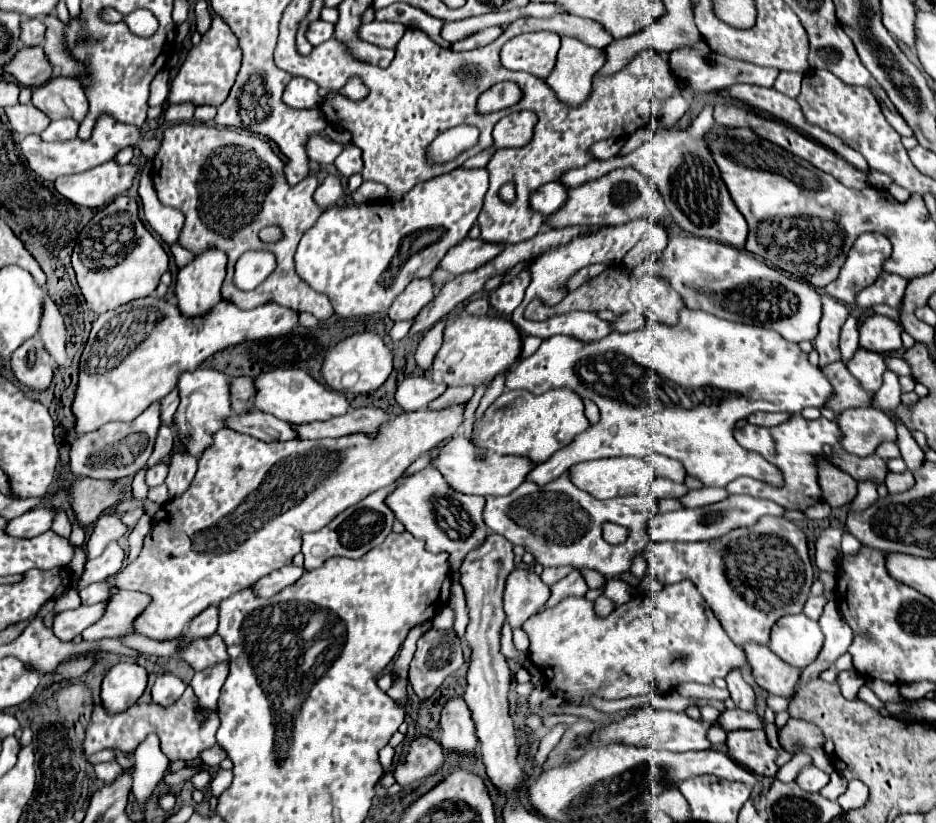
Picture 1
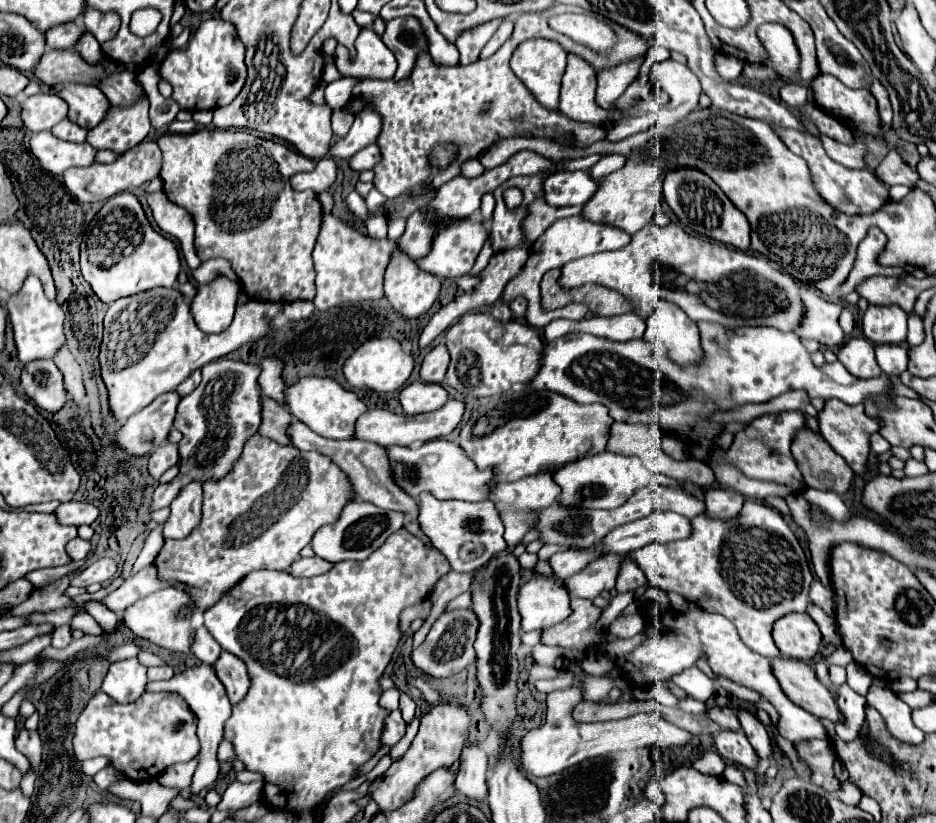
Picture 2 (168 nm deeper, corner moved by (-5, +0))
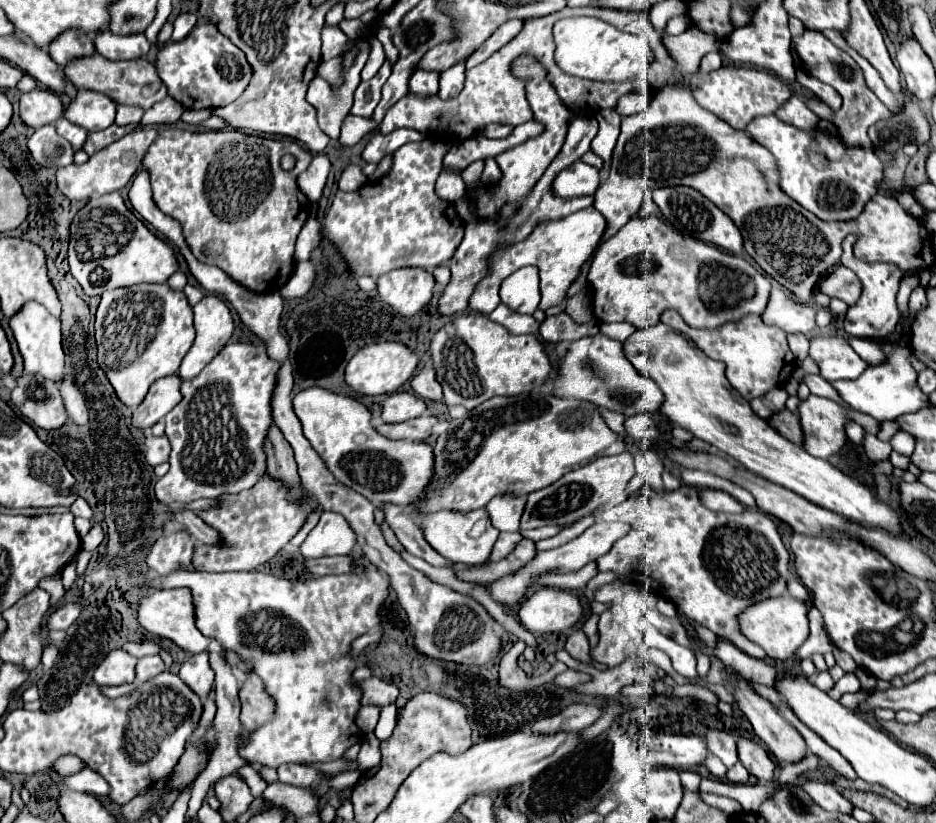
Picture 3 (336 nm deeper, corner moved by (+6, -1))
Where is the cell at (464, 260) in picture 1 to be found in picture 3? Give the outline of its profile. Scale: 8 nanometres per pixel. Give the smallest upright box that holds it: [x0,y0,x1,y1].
[295,137,465,277]

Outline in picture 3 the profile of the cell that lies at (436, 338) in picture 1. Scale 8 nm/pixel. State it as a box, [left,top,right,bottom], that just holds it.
[411,363,443,401]

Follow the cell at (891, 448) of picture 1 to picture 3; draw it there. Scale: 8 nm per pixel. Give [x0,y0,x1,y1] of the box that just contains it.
[847,423,865,447]

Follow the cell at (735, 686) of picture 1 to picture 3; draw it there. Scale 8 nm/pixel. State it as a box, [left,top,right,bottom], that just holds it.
[737,735,775,781]

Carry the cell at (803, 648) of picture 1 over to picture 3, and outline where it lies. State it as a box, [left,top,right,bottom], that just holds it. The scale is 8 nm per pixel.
[741,595,809,659]

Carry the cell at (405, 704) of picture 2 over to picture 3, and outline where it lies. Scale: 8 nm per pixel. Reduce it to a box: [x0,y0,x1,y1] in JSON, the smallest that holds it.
[359,677,399,705]

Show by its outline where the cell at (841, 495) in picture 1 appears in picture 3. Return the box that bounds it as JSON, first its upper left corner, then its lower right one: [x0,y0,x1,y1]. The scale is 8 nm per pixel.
[769,409,805,445]

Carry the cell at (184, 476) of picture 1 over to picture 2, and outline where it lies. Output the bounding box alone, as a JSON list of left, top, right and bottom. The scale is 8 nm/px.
[162,482,202,540]

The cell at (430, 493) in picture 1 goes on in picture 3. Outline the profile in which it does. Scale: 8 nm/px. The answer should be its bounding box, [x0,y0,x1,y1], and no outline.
[419,509,499,565]

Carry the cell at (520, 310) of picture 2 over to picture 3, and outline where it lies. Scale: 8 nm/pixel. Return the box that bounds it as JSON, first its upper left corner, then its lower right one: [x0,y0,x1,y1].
[501,267,541,315]

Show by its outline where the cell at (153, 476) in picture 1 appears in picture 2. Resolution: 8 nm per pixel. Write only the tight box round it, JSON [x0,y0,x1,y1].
[148,442,178,478]

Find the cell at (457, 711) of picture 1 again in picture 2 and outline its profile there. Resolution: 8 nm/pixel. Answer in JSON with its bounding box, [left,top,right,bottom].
[456,744,488,802]

